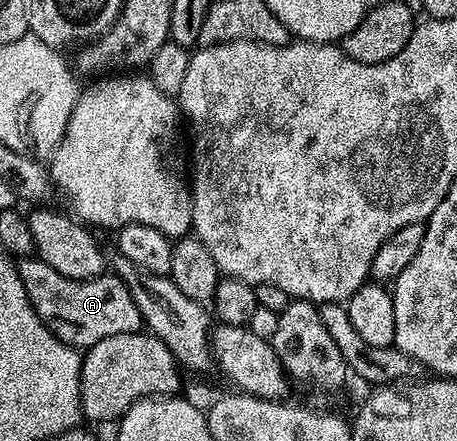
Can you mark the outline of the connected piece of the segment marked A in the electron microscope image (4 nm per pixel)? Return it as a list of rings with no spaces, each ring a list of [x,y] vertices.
[[[36,256],[23,258],[17,263],[18,275],[24,284],[24,292],[28,292],[28,300],[40,316],[42,323],[49,328],[61,342],[75,348],[88,348],[92,344],[100,344],[108,336],[121,334],[137,334],[143,329],[144,323],[140,316],[140,308],[136,308],[136,300],[132,300],[132,292],[113,272],[103,272],[96,278],[72,280],[68,276],[60,276],[56,268],[48,268]]]

